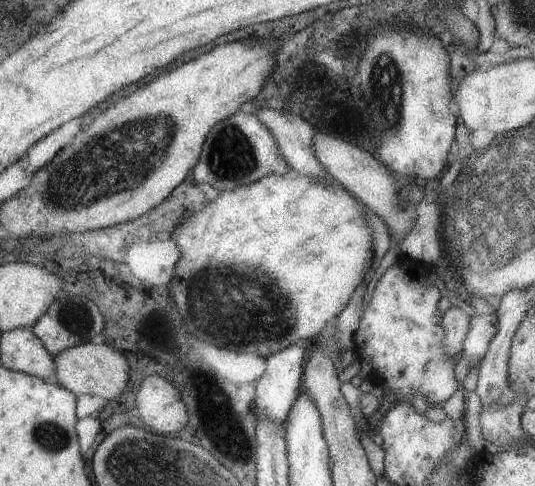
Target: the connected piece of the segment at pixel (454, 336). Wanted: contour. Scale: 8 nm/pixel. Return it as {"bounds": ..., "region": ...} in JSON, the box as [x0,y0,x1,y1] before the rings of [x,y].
{"bounds":[442,307,471,357],"region":[[[450,307],[442,317],[444,327],[444,353],[446,357],[456,357],[460,351],[464,352],[464,339],[470,329],[471,318],[458,307]]]}

